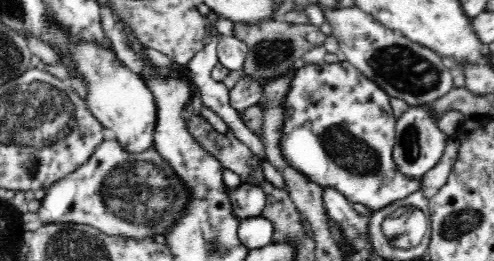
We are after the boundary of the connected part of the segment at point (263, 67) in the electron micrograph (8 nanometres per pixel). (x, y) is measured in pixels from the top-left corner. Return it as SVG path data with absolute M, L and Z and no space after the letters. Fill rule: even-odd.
M262 19L256 22L242 20L235 23L233 35L247 42L249 48L243 72L253 74L262 81L293 68L294 62L300 60L305 52L315 46L324 46L328 38L328 35L320 31L316 25L287 23L282 19L276 21Z

